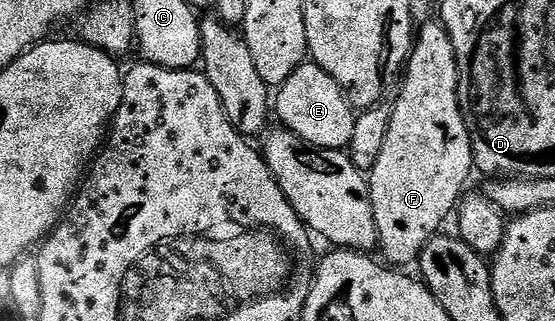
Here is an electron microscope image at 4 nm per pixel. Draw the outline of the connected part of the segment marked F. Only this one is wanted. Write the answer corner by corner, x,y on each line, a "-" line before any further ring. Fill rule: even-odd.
439,22
433,24
419,25
418,31
414,36
411,53
406,61
406,67
402,72
402,81
404,85
400,88
396,100
392,104
392,117
390,118
390,130
386,130
386,142
382,145
382,154
378,154
378,162
374,162
374,166
370,169
370,187
372,190
372,209
374,210
374,222
376,229
380,235
379,251
384,251
383,259
392,266
408,266
404,264
415,265
420,259
420,250
424,244
432,236
437,235
441,231
440,228
444,224
444,219
448,215
457,211
458,205
465,195
464,183
468,180
468,175
473,175
474,165
472,162
472,139
468,133
468,127
464,121
464,115
460,109
460,99
458,98
458,66
456,65
456,55
454,54
454,46
450,42
447,30
444,25

